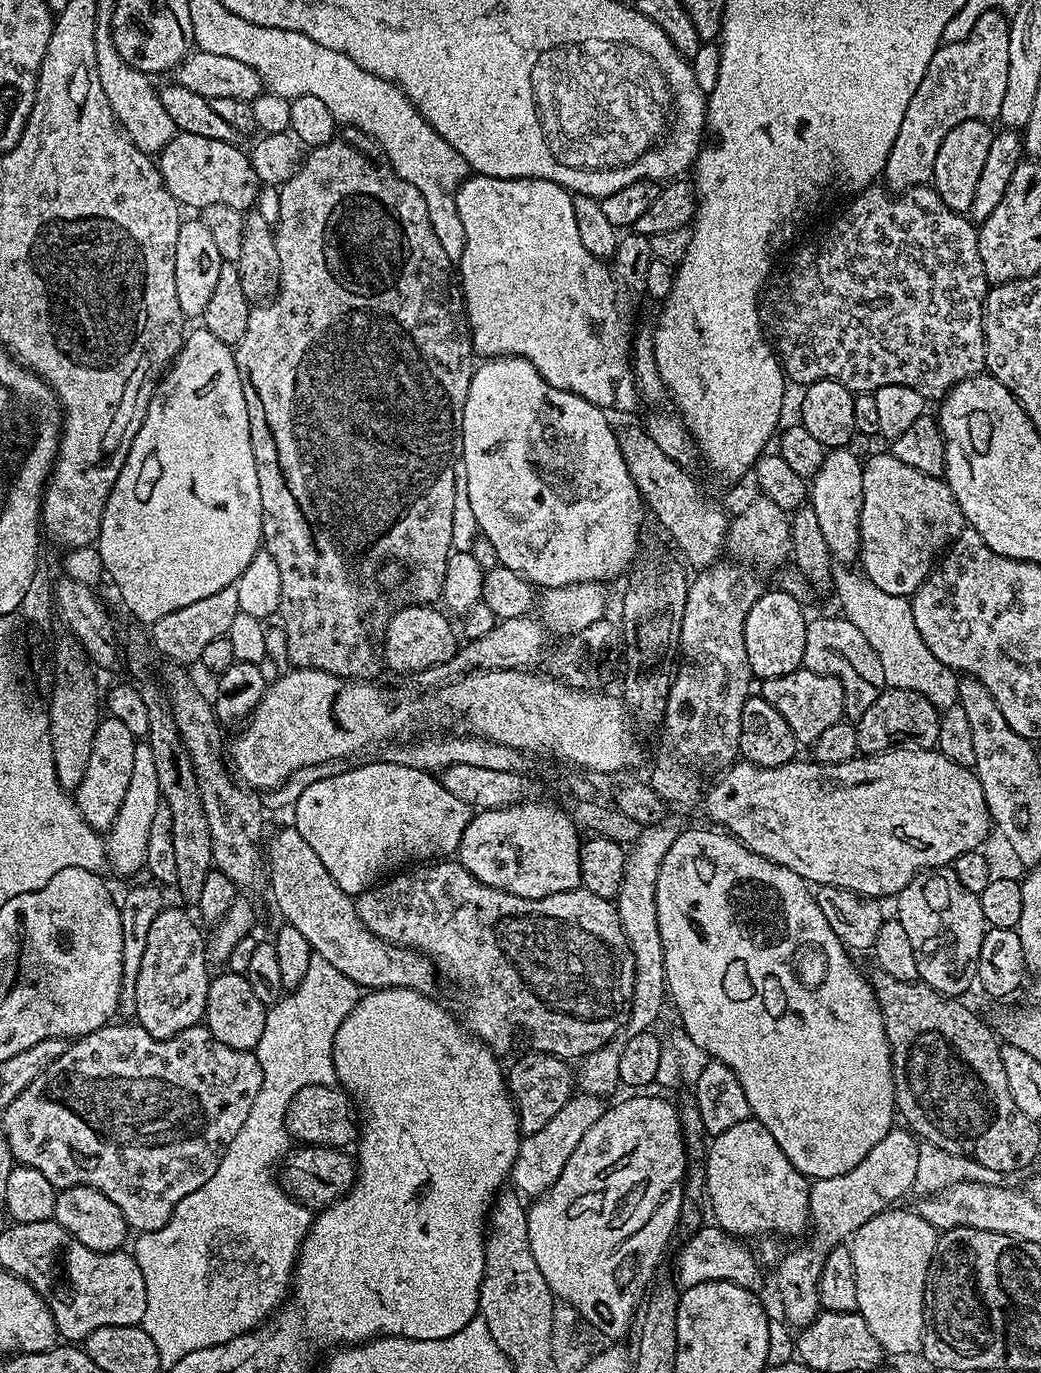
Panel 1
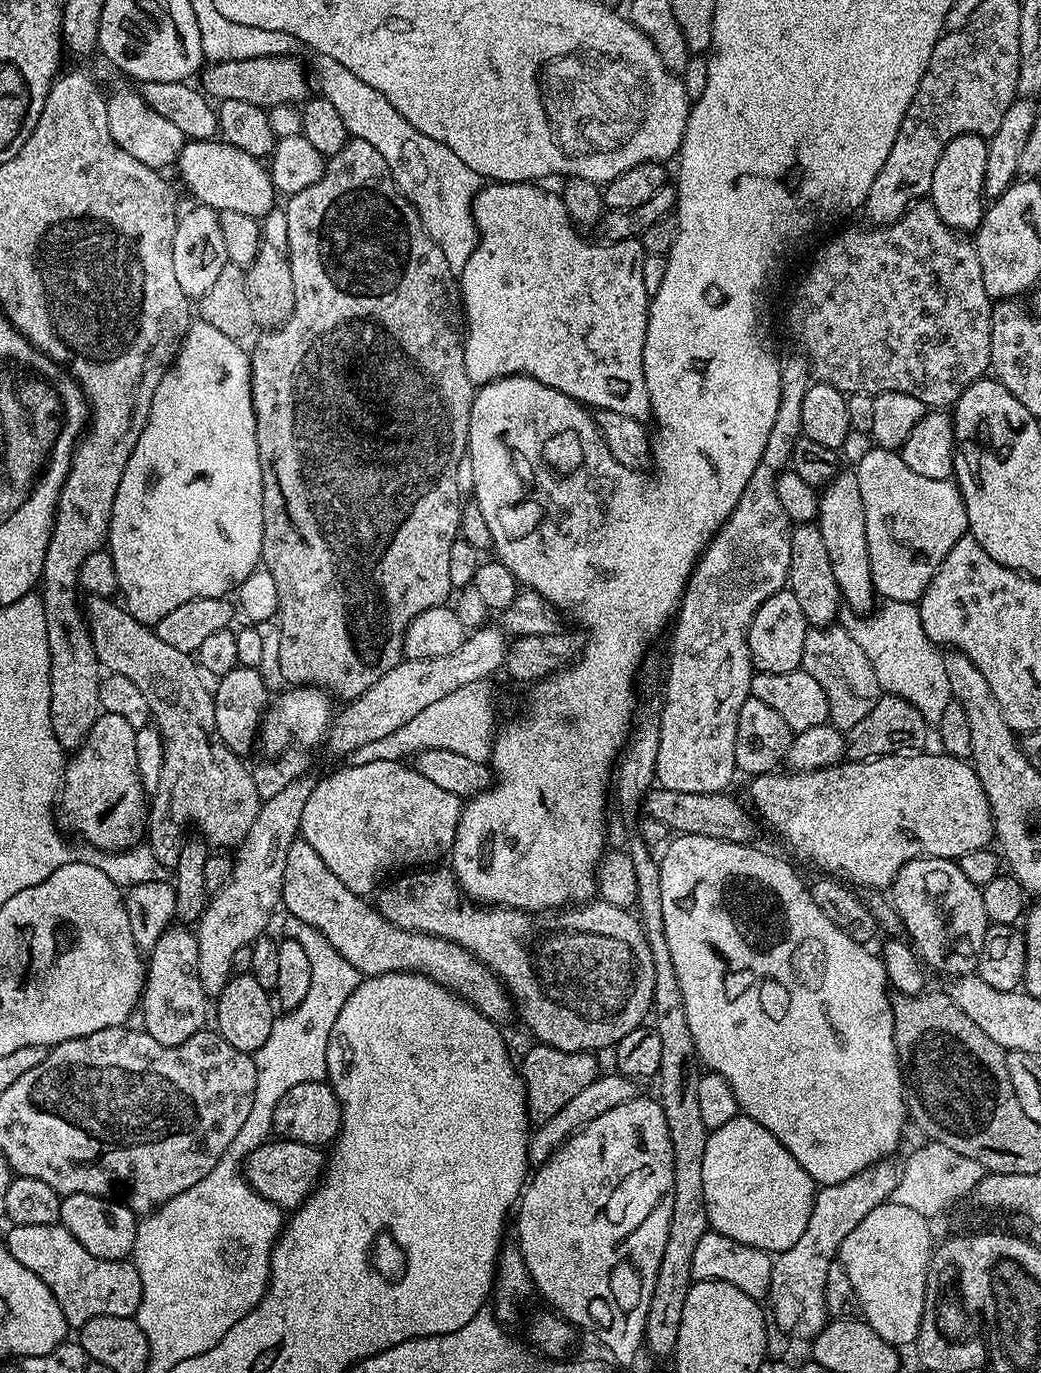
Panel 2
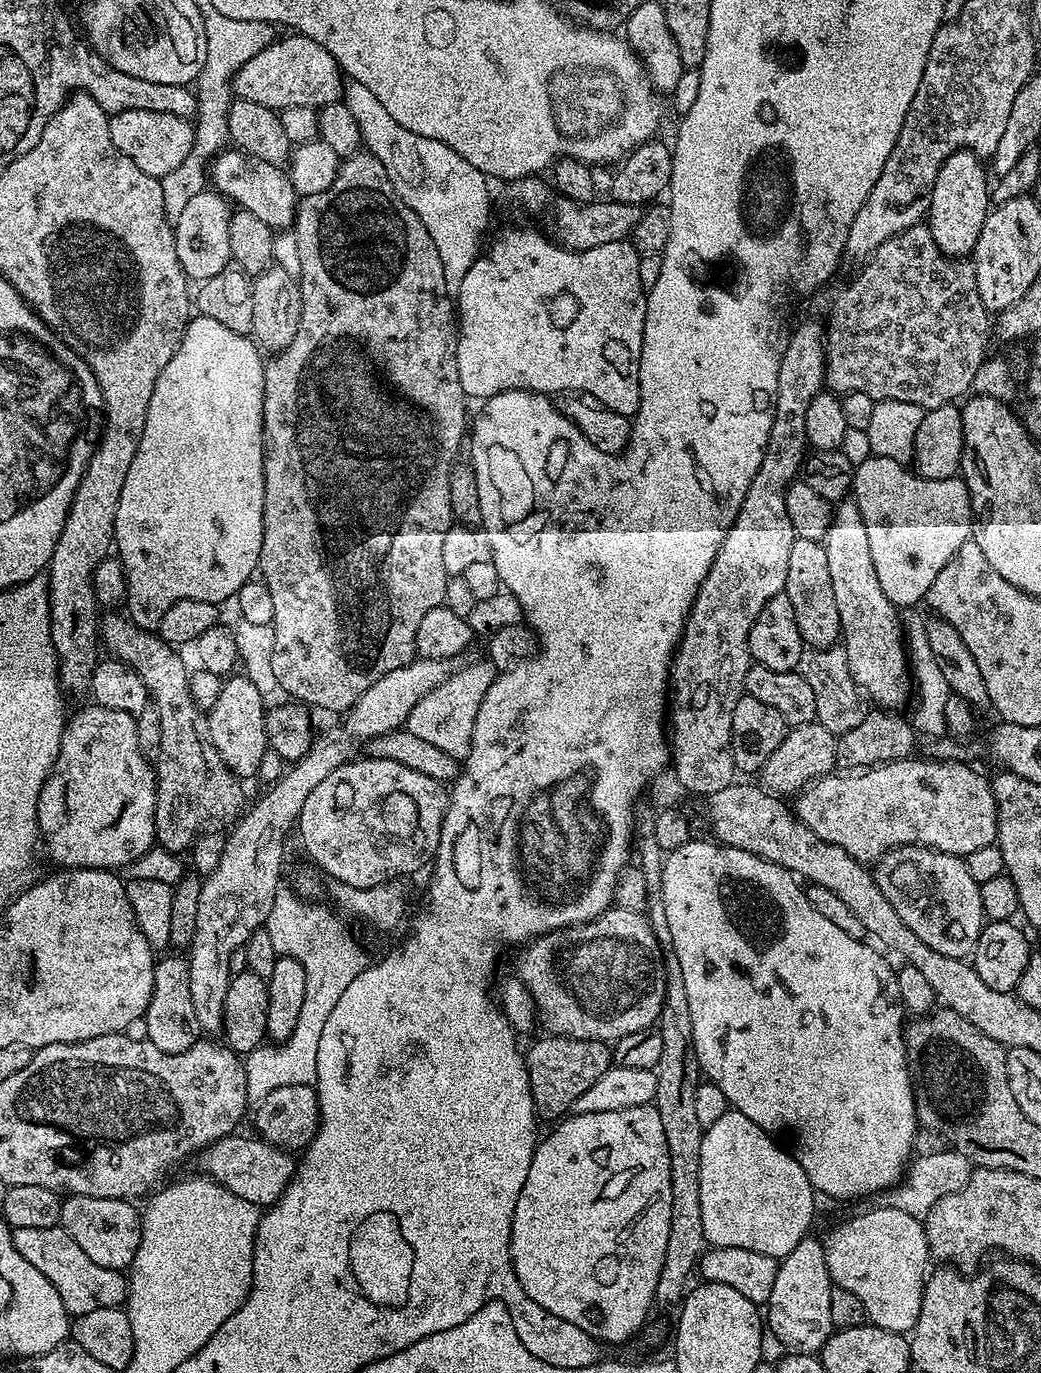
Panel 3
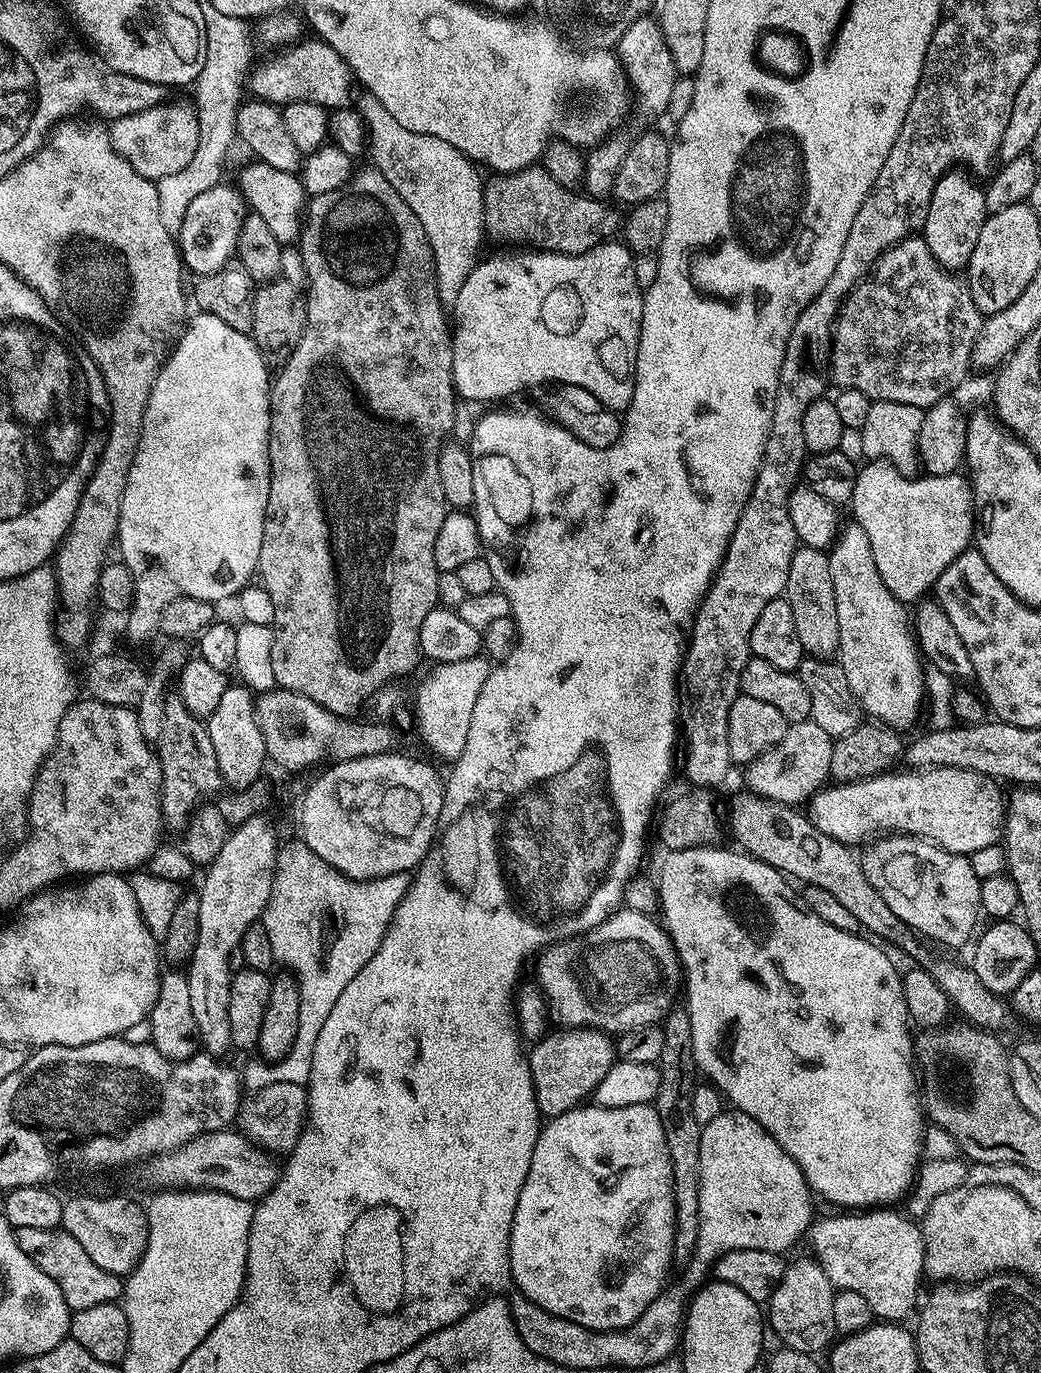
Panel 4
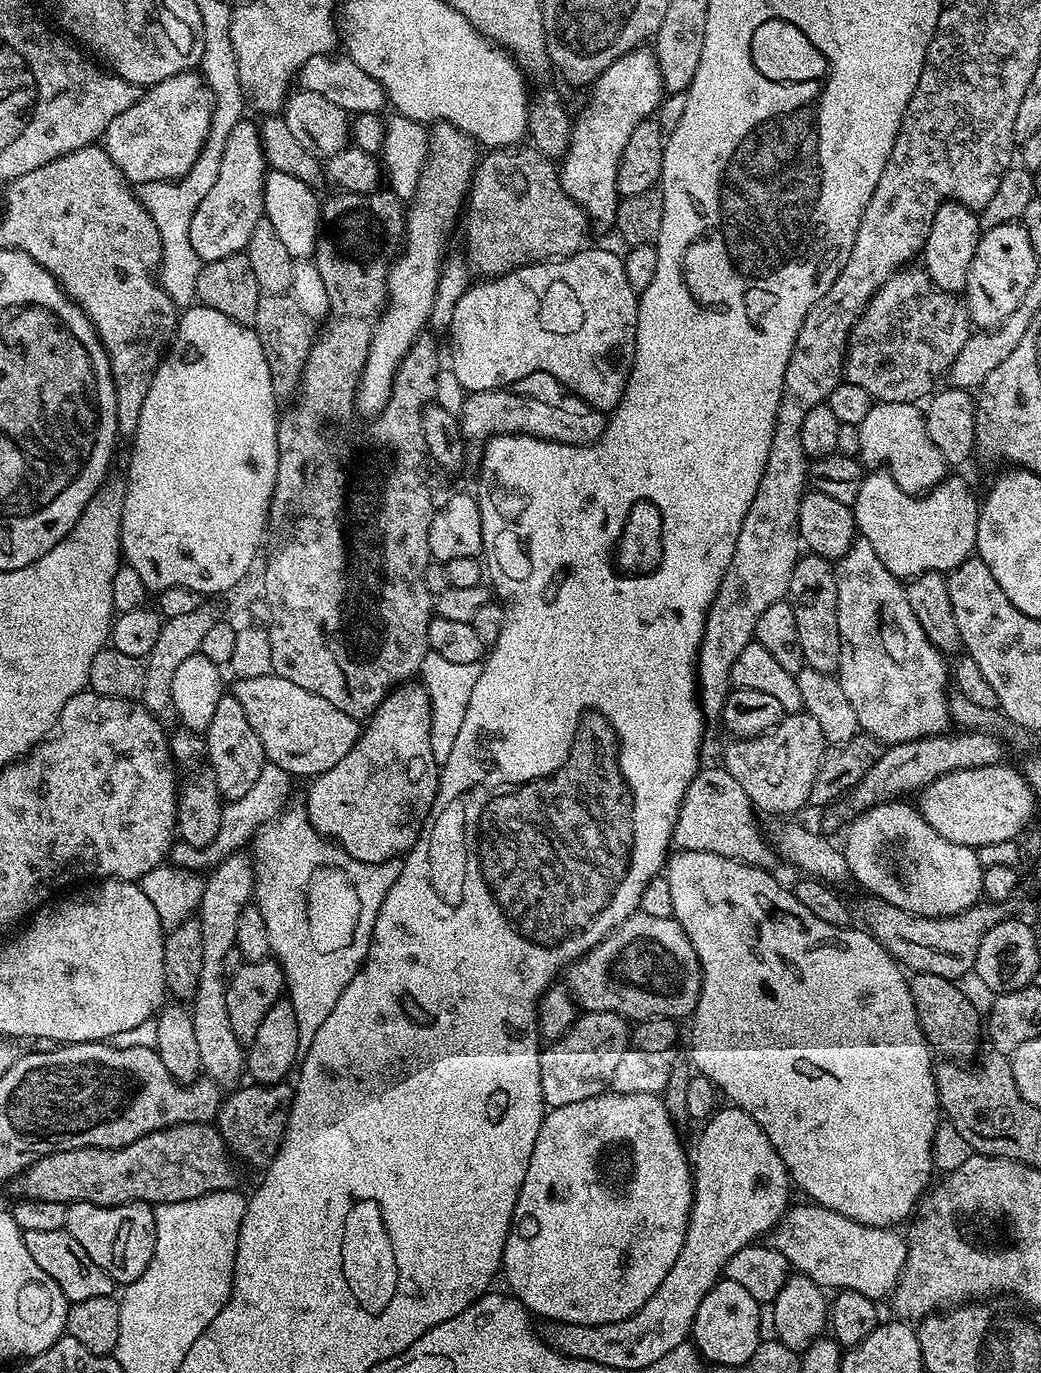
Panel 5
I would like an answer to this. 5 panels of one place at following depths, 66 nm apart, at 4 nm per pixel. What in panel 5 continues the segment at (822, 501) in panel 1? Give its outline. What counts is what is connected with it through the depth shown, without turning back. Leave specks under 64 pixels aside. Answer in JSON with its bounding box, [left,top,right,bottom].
[834,538,950,746]

